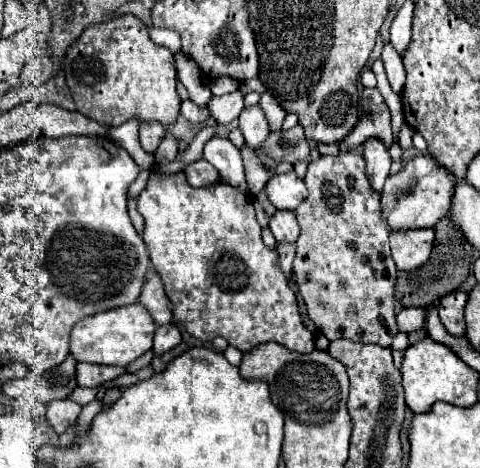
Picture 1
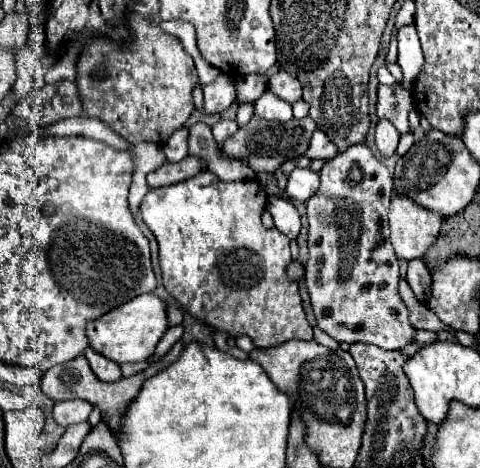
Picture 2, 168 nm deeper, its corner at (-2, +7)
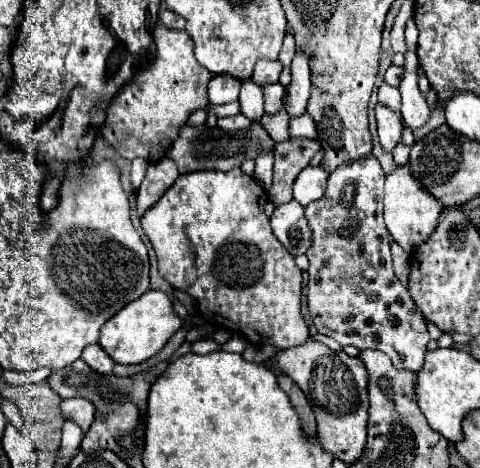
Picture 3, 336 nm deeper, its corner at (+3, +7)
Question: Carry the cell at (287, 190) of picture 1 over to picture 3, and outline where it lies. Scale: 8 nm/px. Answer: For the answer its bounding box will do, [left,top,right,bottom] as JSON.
[294,165,328,207]

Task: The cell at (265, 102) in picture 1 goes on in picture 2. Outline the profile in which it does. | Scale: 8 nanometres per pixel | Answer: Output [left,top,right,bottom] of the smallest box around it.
[269,71,301,103]

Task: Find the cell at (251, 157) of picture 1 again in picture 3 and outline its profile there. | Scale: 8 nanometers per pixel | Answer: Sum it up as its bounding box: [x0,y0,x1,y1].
[166,121,274,173]

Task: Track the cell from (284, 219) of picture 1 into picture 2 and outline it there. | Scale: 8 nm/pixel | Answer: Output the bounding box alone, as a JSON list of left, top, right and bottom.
[267,197,301,239]

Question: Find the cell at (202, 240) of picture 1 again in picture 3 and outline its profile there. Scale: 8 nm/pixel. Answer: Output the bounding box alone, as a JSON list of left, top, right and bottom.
[142,167,310,349]

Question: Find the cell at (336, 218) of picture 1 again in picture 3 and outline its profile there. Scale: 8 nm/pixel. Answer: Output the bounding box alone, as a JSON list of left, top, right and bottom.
[306,157,430,373]

